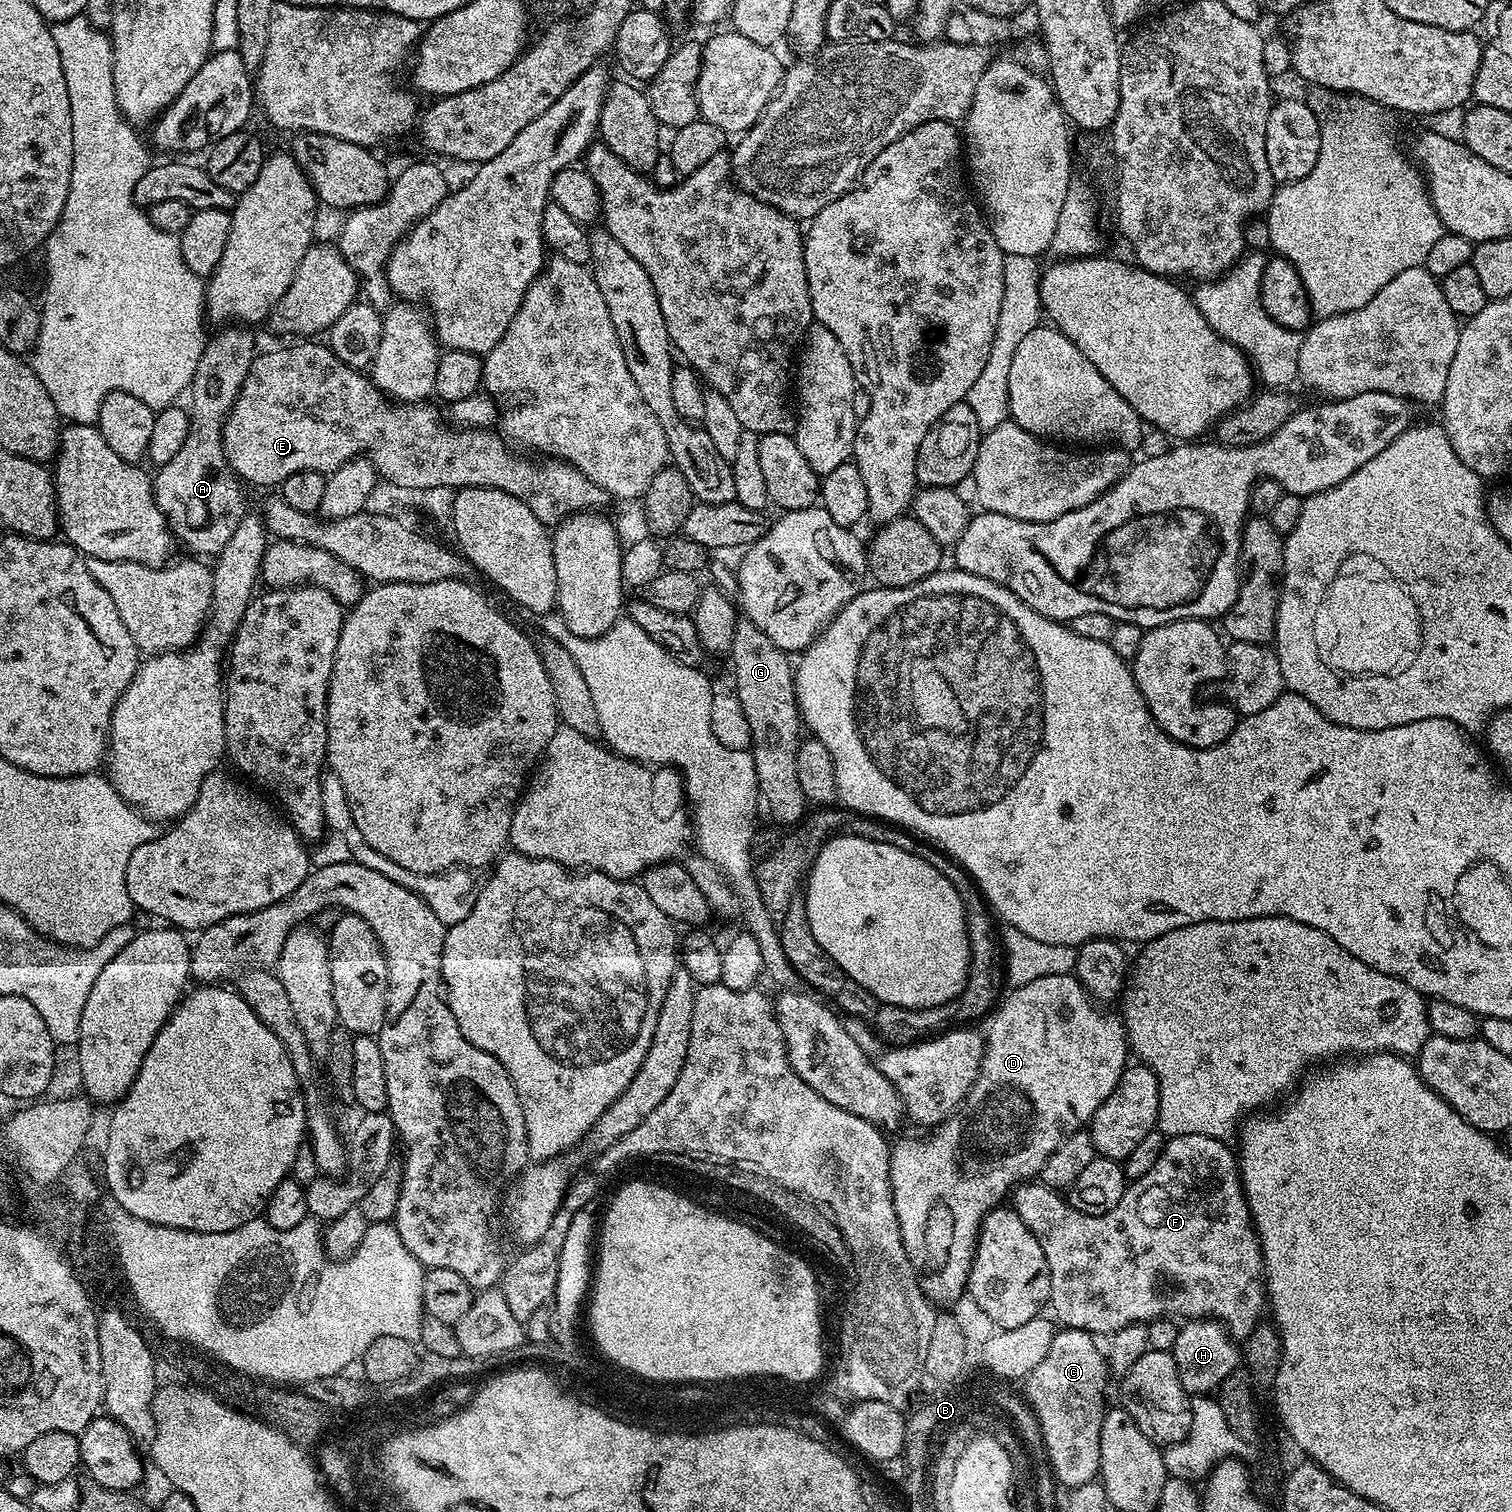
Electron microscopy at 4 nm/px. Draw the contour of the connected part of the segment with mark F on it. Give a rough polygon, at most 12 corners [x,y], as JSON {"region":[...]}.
{"region":[[1169,1136],[1101,1216],[1010,1206],[1063,1327],[1266,1312],[1235,1151]]}

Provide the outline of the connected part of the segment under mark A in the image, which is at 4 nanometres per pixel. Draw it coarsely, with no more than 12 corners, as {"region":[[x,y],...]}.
{"region":[[224,326],[198,358],[186,442],[152,489],[173,537],[215,557],[246,514],[224,423],[257,358]]}

